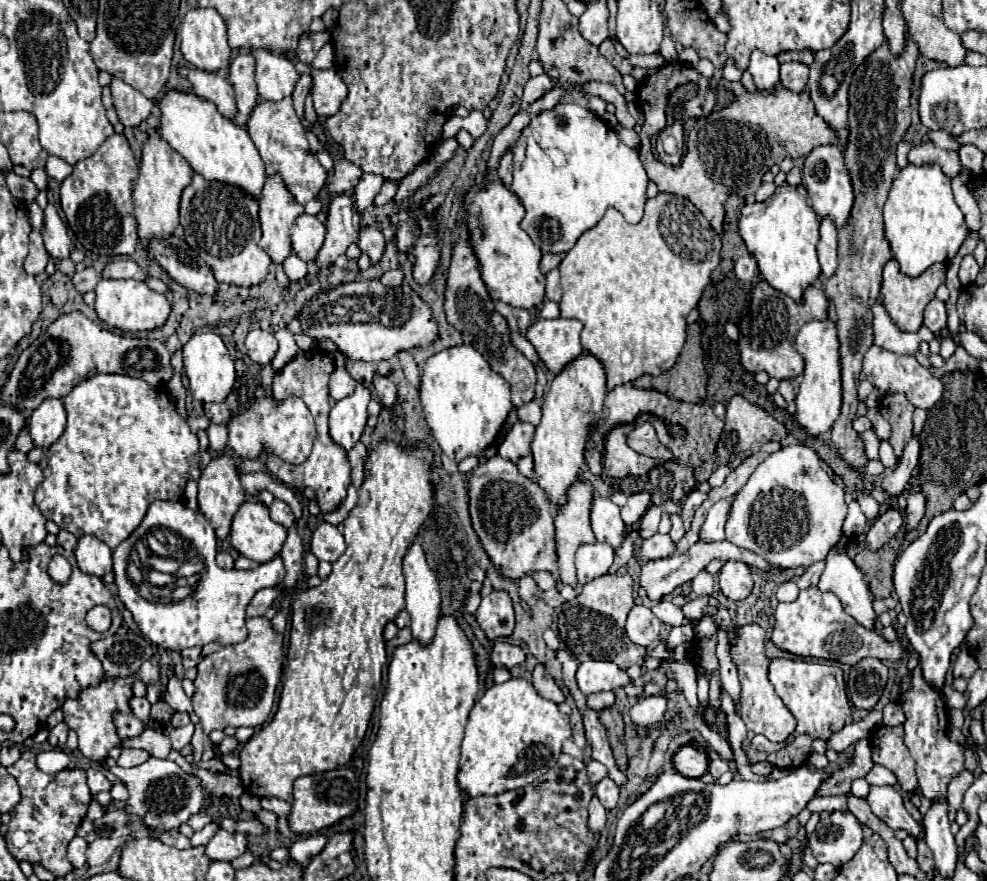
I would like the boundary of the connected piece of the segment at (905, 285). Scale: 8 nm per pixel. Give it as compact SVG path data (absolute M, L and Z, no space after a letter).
M888 260L884 266L884 274L882 274L882 304L886 308L886 312L890 314L890 318L898 324L900 330L906 332L916 332L922 326L922 312L926 308L926 304L934 298L934 292L940 284L944 284L946 278L946 266L944 264L932 264L926 272L922 272L916 278L904 276L898 270L896 260Z

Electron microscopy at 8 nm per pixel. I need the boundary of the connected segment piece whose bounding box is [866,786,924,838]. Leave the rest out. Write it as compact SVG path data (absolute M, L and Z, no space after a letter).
M870 786L866 800L872 812L880 816L880 820L884 820L892 830L906 830L914 838L924 836L920 824L906 812L902 796L894 790L894 786Z

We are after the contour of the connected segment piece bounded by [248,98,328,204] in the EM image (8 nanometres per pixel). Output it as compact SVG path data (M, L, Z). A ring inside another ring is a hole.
M284 98L280 102L258 102L248 120L248 134L262 156L266 174L280 172L288 190L296 196L300 204L306 204L308 200L316 198L316 194L326 184L328 172L320 166L320 162L314 158L314 154L308 148L304 128L292 108L292 98Z

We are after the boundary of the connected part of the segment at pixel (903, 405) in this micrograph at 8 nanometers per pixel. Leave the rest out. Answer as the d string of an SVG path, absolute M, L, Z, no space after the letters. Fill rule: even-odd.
M886 394L880 400L878 410L892 426L892 436L888 438L888 442L892 444L894 454L900 458L904 446L908 444L908 436L912 436L914 404L908 402L904 394Z

